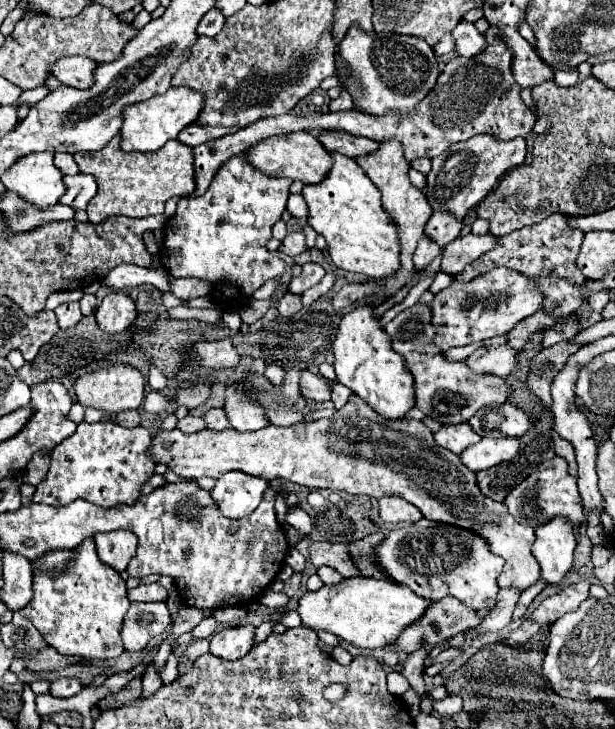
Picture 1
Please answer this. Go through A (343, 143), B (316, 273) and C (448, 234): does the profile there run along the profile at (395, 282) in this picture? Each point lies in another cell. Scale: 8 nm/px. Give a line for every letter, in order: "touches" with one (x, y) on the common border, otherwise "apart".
A: touches (369, 152)
B: apart
C: touches (426, 221)

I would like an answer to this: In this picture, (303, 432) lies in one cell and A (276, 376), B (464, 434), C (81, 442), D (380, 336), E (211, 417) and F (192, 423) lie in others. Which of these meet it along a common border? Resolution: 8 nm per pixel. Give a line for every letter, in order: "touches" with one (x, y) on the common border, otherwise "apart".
A: apart
B: touches (443, 446)
C: touches (149, 449)
D: touches (375, 410)
E: touches (217, 430)
F: touches (187, 432)

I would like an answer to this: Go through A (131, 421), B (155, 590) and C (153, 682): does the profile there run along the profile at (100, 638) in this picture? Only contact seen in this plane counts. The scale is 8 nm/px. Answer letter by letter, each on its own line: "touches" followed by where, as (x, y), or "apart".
A: apart
B: touches (127, 596)
C: apart

